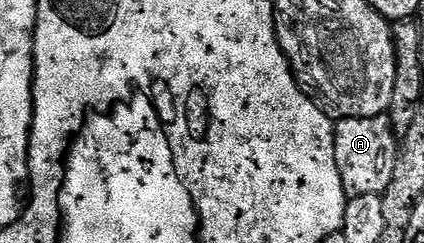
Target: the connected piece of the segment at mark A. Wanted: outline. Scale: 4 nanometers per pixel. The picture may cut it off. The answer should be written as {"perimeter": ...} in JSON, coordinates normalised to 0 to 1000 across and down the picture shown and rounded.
{"perimeter":[[[910,469],[797,494],[790,506],[790,642],[795,704],[804,712],[804,745],[818,807],[825,815],[851,811],[854,798],[901,807],[908,778],[917,778],[917,745],[927,733],[927,679],[936,679],[939,609],[941,572],[932,535],[922,527],[922,494]]]}

